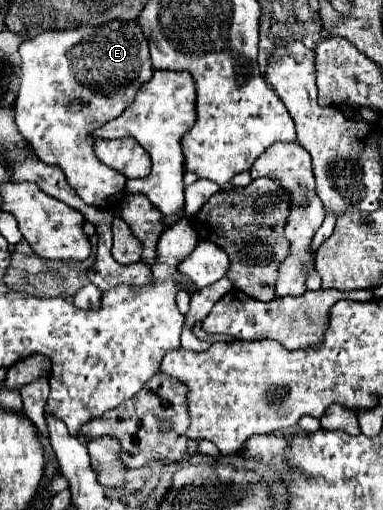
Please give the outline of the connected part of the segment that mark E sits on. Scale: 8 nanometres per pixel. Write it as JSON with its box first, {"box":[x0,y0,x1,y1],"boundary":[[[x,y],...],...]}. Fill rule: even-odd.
{"box":[16,21,154,209],"boundary":[[[110,21],[102,27],[82,25],[76,29],[52,29],[40,33],[34,39],[24,41],[20,45],[20,57],[22,57],[22,77],[16,97],[16,125],[22,137],[34,147],[36,155],[44,163],[58,165],[64,171],[66,181],[86,205],[108,209],[112,195],[124,195],[126,179],[120,171],[108,167],[96,157],[92,133],[104,123],[120,117],[122,111],[130,107],[140,87],[152,79],[154,67],[150,61],[148,39],[142,27],[136,21],[130,23]],[[76,101],[86,101],[86,105],[80,111],[74,111],[70,107]]]}

